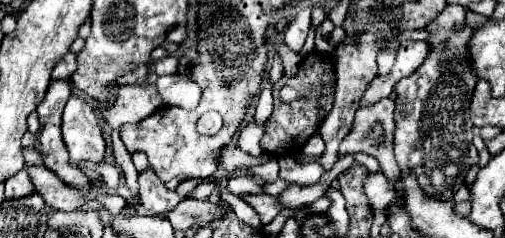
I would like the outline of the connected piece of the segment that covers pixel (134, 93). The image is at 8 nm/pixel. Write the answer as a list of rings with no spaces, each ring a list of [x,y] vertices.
[[[151,73],[149,79],[151,81],[145,87],[139,85],[119,87],[115,103],[101,109],[101,117],[111,129],[119,129],[125,123],[139,123],[163,105],[159,93],[155,91],[157,75]]]

